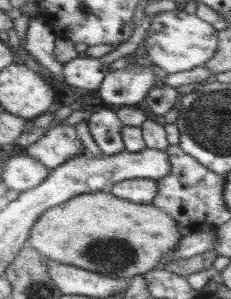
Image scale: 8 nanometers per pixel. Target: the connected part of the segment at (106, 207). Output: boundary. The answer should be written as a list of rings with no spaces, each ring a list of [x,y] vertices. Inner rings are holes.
[[[96,191],[74,196],[62,204],[46,209],[30,229],[27,242],[30,242],[34,250],[50,260],[86,268],[102,276],[129,279],[137,274],[144,275],[156,268],[162,256],[171,250],[174,251],[174,247],[178,248],[182,234],[178,232],[176,223],[178,223],[176,220],[171,220],[171,216],[168,216],[168,212],[154,204],[134,204],[110,192]]]

